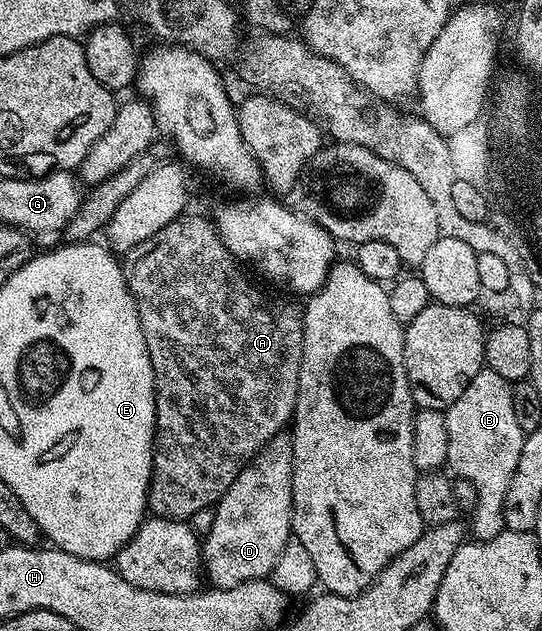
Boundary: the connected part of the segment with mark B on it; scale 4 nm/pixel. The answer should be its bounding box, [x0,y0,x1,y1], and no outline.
[443,369,525,534]

